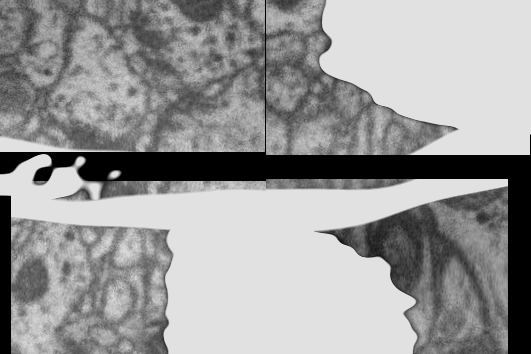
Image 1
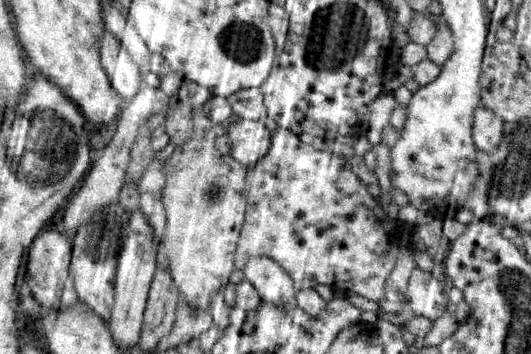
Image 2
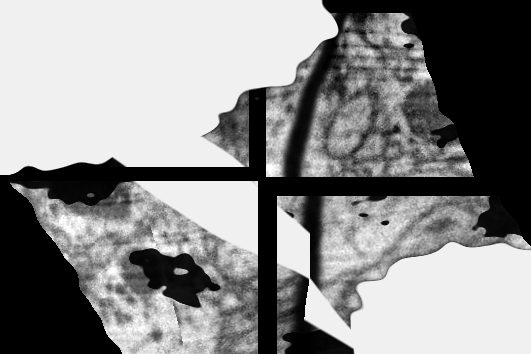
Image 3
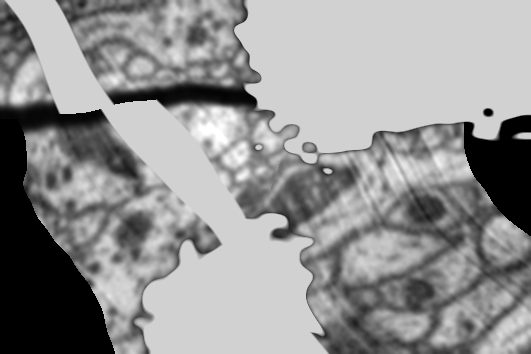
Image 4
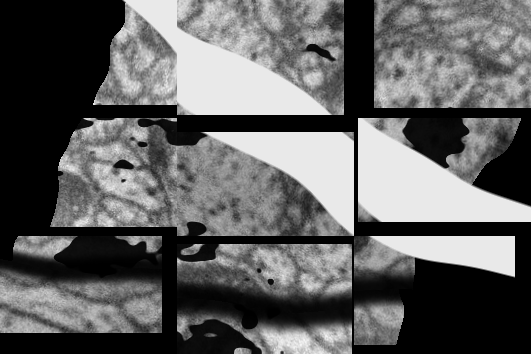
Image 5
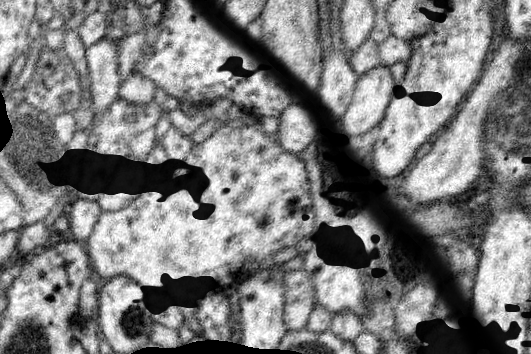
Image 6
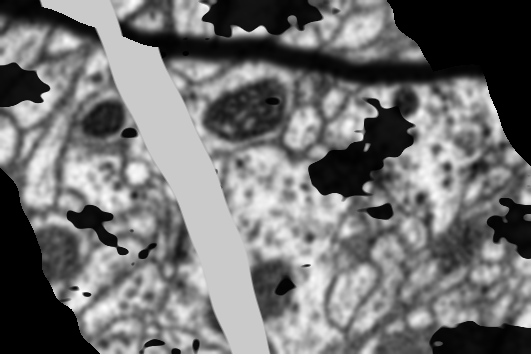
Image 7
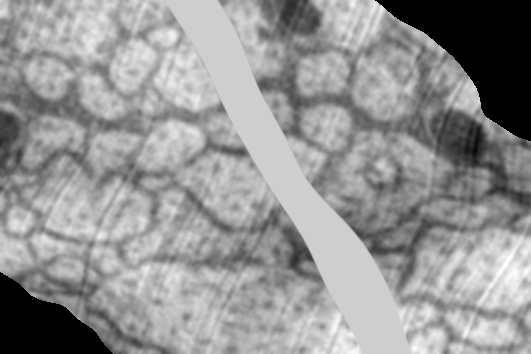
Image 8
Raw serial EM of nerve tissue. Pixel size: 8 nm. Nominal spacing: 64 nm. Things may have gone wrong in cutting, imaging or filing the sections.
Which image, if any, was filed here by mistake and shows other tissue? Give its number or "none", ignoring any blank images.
8

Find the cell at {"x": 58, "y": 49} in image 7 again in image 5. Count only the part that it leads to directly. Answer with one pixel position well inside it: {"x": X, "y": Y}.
{"x": 147, "y": 310}

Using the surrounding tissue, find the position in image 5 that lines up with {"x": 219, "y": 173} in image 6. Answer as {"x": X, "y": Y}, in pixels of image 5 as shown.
{"x": 246, "y": 188}

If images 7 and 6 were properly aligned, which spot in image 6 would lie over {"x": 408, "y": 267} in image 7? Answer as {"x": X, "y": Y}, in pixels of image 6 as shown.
{"x": 116, "y": 117}

